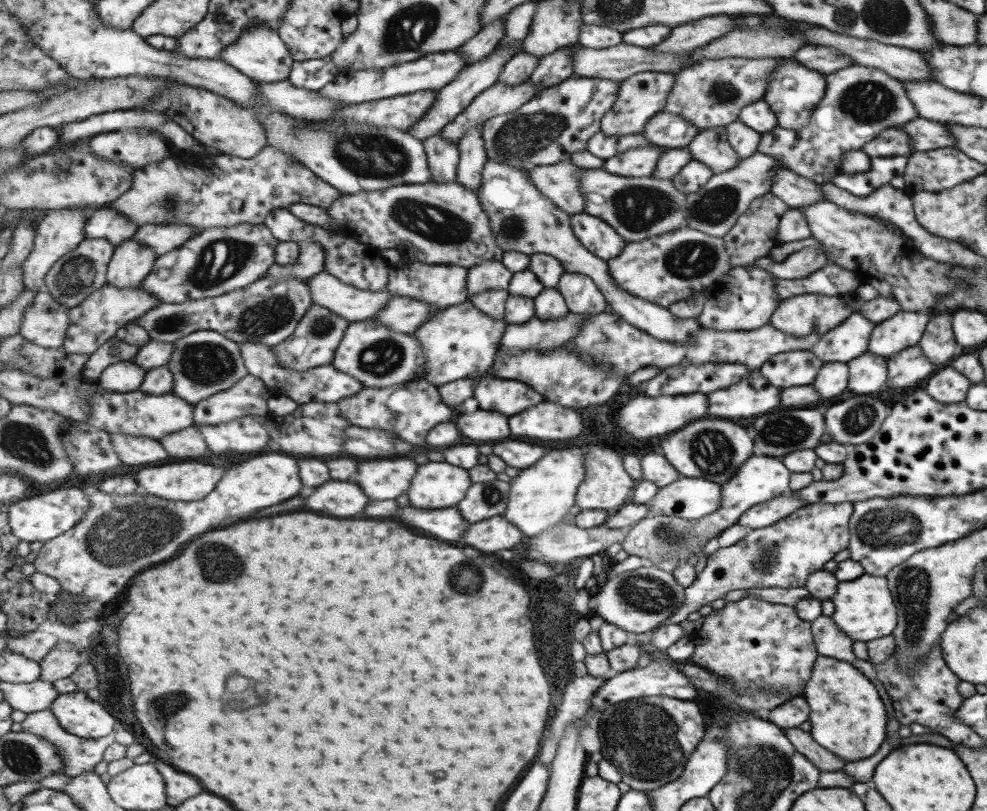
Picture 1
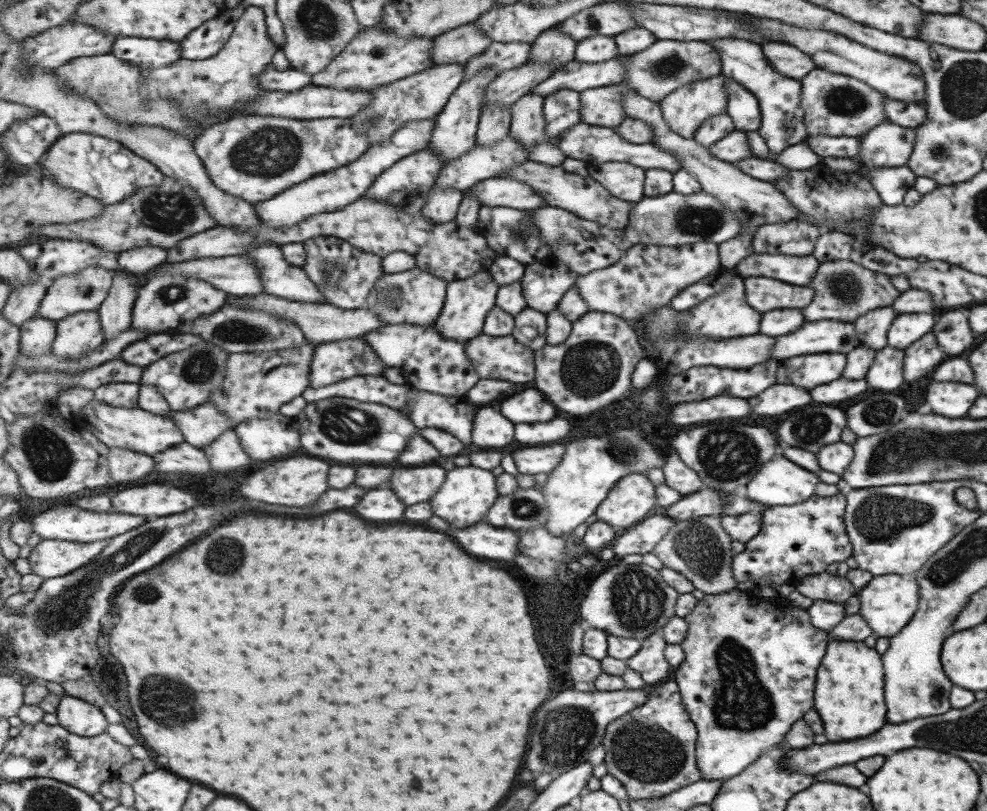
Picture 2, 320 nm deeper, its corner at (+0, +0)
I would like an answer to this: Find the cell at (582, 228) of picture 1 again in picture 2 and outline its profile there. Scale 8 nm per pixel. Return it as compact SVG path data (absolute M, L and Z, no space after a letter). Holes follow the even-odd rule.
M547 205L530 212L537 228L541 231L543 242L546 242L550 248L551 256L567 264L567 267L577 272L577 275L587 275L617 264L634 245L625 236L625 229L603 226L561 207Z

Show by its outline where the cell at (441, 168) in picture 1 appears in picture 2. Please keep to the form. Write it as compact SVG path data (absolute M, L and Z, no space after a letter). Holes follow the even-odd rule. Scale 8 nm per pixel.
M438 186L438 190L431 191L431 194L427 204L422 208L424 217L444 226L447 222L456 220L465 192Z

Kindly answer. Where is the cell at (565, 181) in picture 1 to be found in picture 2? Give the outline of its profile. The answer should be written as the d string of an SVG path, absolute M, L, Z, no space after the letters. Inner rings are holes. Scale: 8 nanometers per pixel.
M501 176L481 181L472 187L472 196L476 196L482 206L503 206L530 211L549 205L532 186Z

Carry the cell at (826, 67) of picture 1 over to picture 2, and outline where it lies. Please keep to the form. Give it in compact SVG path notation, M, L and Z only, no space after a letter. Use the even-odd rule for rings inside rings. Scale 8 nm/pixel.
M767 41L761 44L760 48L770 67L787 78L803 78L810 70L816 68L809 56L797 48Z

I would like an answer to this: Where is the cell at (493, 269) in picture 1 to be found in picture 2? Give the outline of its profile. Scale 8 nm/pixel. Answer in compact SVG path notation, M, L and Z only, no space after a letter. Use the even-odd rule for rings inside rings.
M489 272L477 274L472 278L451 281L448 284L446 303L434 323L445 338L470 341L484 333L484 326L488 314L496 307L500 283L492 278Z

